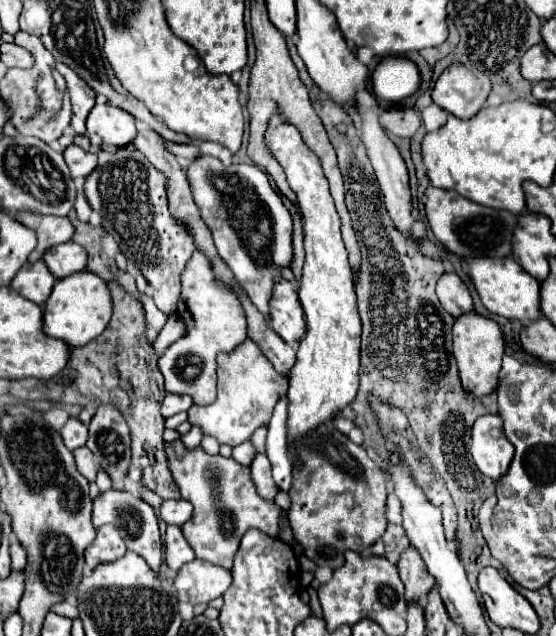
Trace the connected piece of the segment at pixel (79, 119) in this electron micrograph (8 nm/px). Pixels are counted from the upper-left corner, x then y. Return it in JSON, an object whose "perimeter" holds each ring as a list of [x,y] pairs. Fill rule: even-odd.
{"perimeter":[[[57,62],[55,68],[67,80],[67,90],[71,94],[71,106],[73,106],[71,128],[75,134],[85,134],[85,118],[89,110],[95,106],[95,90],[91,90],[87,82],[83,82],[69,66],[63,66],[61,62]]]}

